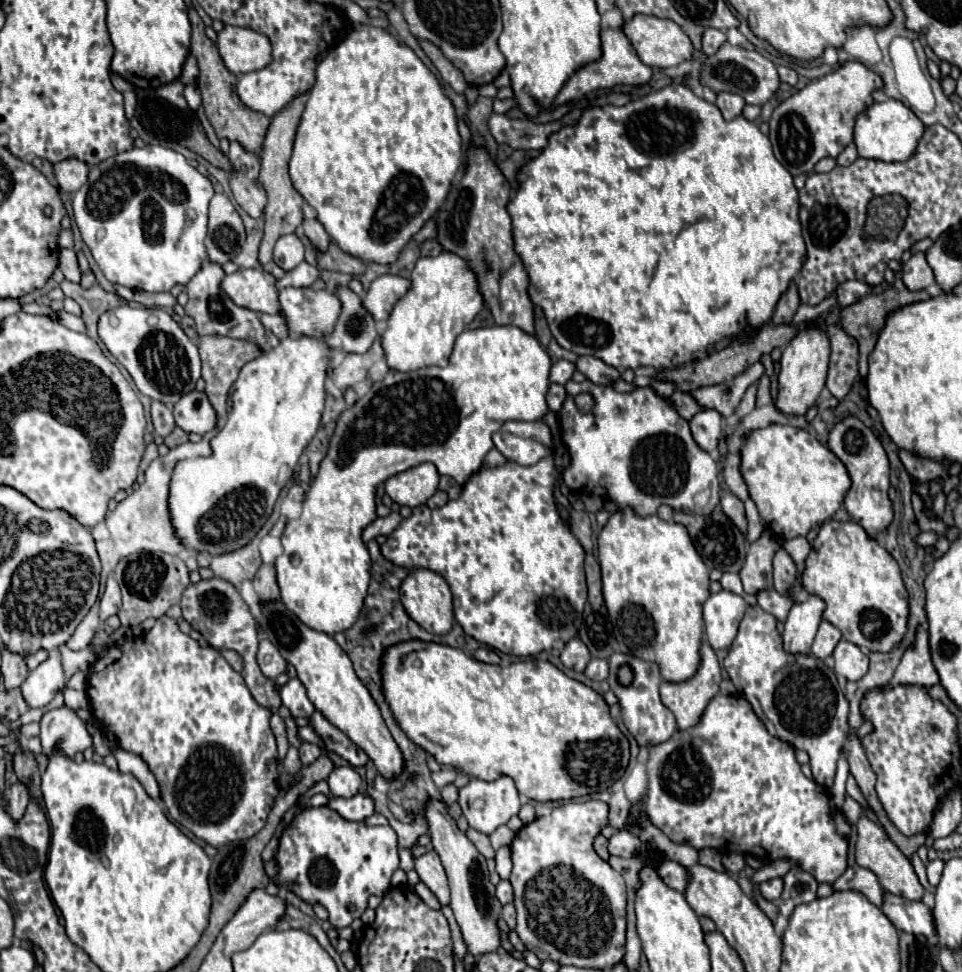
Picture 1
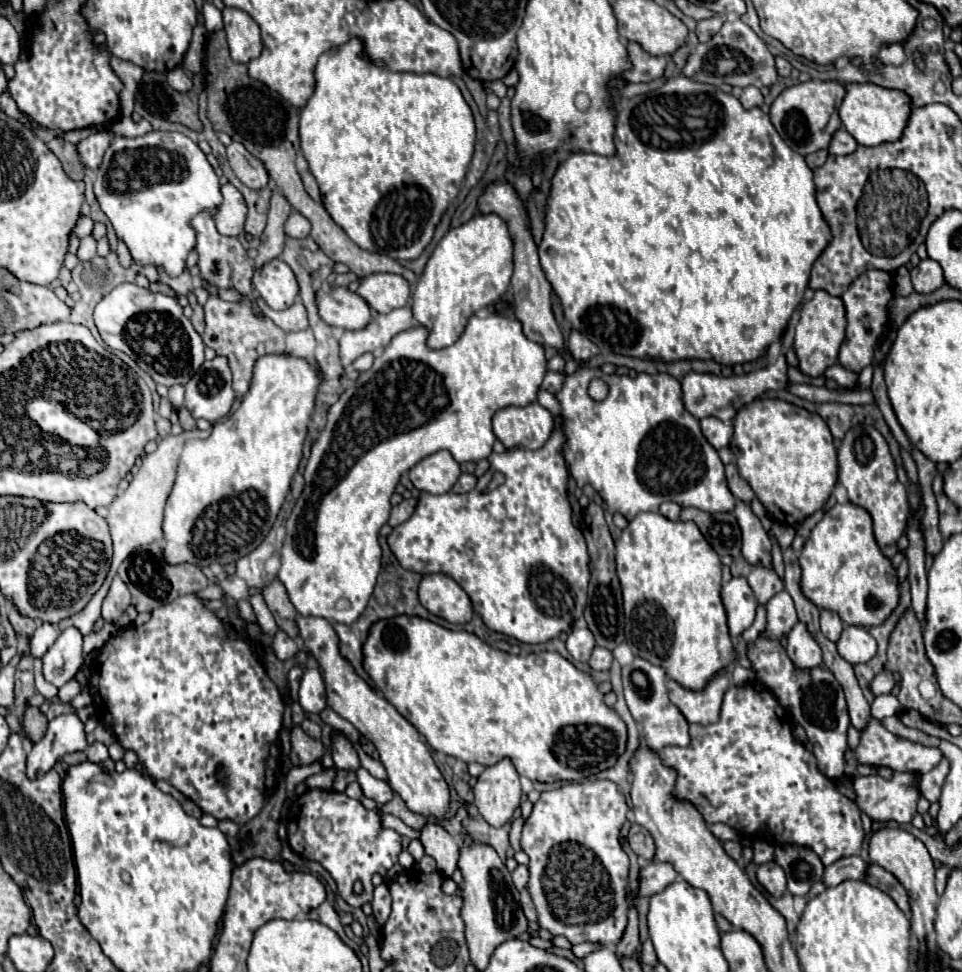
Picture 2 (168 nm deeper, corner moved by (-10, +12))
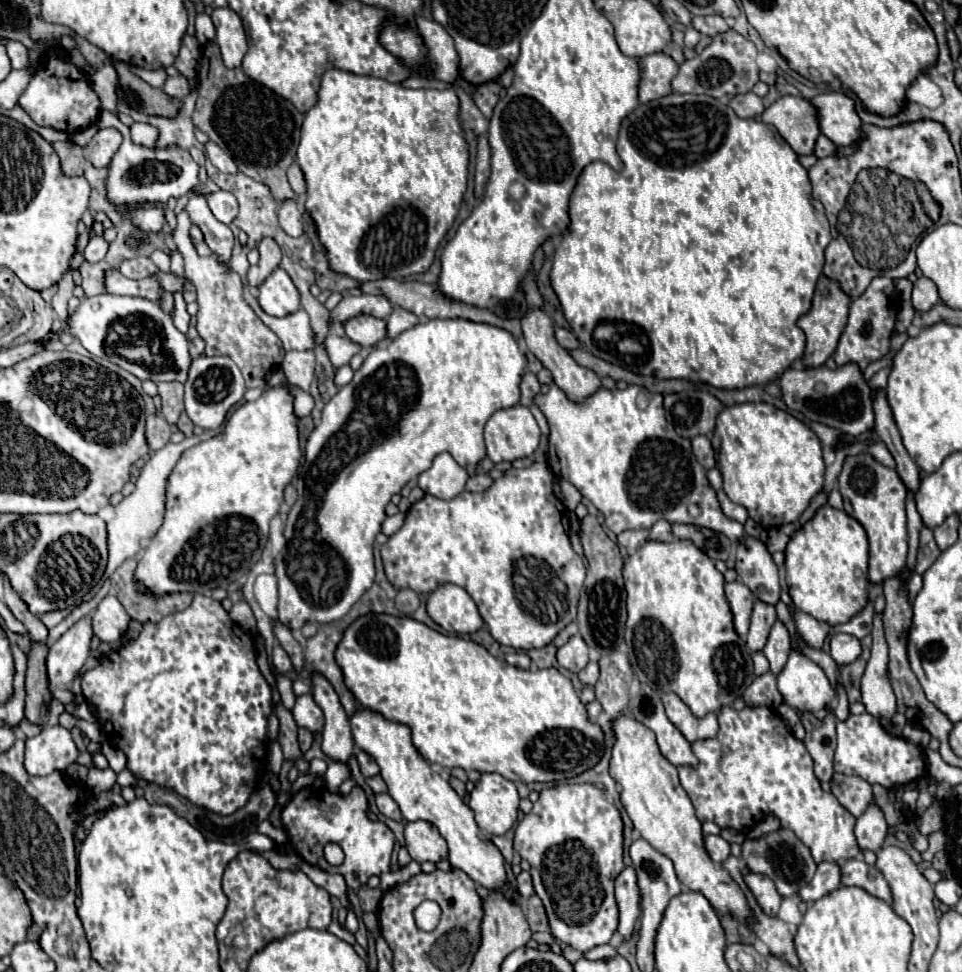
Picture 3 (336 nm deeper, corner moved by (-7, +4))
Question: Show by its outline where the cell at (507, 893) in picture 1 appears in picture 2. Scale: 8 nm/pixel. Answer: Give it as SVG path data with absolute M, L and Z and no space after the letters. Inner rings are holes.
M518 865L518 867L512 871L512 879L514 879L516 889L522 891L522 889L528 885L528 867L526 867L526 865Z

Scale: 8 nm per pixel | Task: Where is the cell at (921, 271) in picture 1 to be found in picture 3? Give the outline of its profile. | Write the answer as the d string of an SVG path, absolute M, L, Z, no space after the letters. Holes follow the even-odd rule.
M919 277L913 283L913 307L919 311L927 311L927 307L933 307L935 303L939 303L937 285L927 277Z

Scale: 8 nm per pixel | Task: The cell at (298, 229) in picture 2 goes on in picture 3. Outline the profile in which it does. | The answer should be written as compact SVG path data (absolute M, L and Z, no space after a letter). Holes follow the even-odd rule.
M281 203L279 205L279 225L281 229L291 235L291 237L301 237L305 231L303 231L303 221L301 221L301 209L297 203Z

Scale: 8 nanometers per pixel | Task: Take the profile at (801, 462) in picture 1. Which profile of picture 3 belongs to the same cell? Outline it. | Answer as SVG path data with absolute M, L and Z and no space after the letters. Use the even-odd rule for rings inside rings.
M741 403L725 407L717 419L713 443L717 443L717 469L723 475L723 489L733 503L747 507L749 517L765 529L795 523L801 513L811 505L811 499L823 489L825 463L819 437L803 421L795 419L791 413L777 409L767 403Z

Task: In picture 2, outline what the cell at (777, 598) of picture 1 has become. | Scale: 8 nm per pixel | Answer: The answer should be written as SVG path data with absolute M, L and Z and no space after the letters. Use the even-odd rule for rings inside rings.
M780 591L778 595L774 595L768 601L766 613L768 613L766 627L764 627L764 631L760 635L768 637L768 639L778 639L780 641L798 623L792 597L786 591Z

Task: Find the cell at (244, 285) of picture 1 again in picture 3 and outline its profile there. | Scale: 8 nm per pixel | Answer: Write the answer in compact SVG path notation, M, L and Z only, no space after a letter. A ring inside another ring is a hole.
M277 267L261 285L257 301L267 315L285 317L299 309L299 291L293 285L291 277Z

